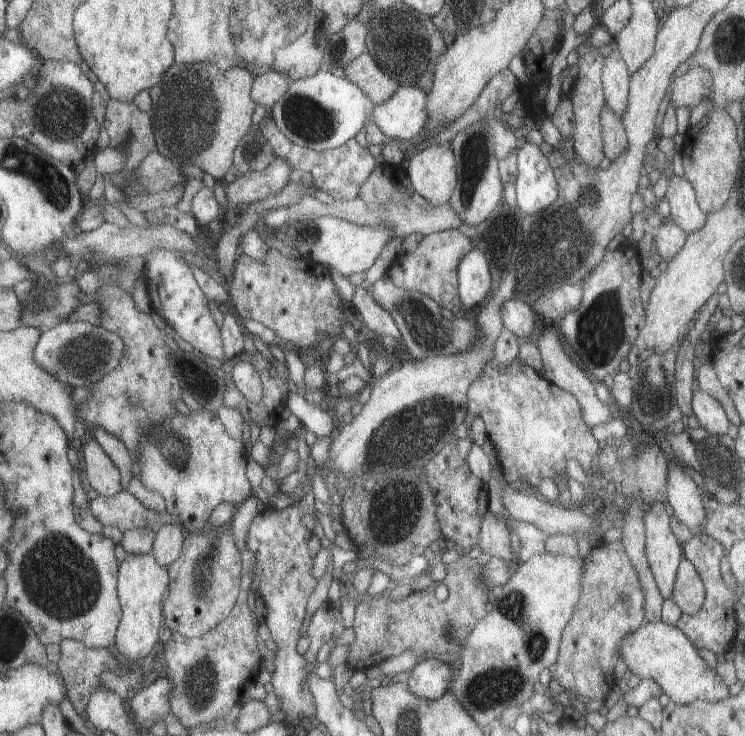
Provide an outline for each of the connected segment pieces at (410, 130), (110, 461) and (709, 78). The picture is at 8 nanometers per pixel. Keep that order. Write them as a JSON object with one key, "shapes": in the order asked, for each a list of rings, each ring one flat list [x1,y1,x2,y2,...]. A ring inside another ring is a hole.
{"shapes":[[[399,86,383,104,375,106,373,122,391,140,409,140,427,124,427,92,421,86]],[[89,438,85,444,85,462,87,462,87,480,93,490,101,496,117,496,123,492,123,470,115,462,115,458,103,448,97,438]],[[697,66,673,80,671,102,675,108,679,108,679,106,693,108,703,98,713,100,713,74,709,74,709,70,703,70,701,66]]]}

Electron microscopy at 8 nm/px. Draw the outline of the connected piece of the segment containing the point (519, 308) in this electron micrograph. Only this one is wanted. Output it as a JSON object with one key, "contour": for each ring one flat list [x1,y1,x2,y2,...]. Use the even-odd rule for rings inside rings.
{"contour":[[507,300,501,306,501,322,505,330,515,332,521,340,527,340,533,332,533,324,537,320,535,310,519,300]]}

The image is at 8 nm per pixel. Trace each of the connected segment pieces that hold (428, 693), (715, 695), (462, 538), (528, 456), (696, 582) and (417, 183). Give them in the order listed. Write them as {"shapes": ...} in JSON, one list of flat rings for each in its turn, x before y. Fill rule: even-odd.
{"shapes":[[[429,658,415,664,415,668,411,670,409,690,413,690,413,694,417,694,419,698,439,700,449,692,453,678,455,678,455,670,449,664]],[[661,620,657,624,643,624,623,640,621,656,625,658,627,674,635,674,639,680,651,678,657,682,663,694,669,696,671,704,693,704,697,700,717,704,729,698,729,686,717,676,715,668,697,654,697,648,689,642,687,634,673,624]],[[451,440,447,446,441,448,439,454,433,454,433,458,423,468,429,486,435,492,435,504,437,504,437,520,443,530,443,540,453,540,455,544,463,546,465,552,475,548,481,540,481,524,483,516,489,510,487,508,487,482,483,482,479,476,475,476,469,470,467,456,473,444,465,440]],[[495,356,487,360,481,376,477,376,477,380,471,382,467,400,469,400,467,402,469,412,485,420,487,442,495,450,495,460,507,484,517,480,527,480,531,484,531,492,535,492,535,488,543,478,555,478,555,474,565,474,565,462,569,458,583,462,585,458,593,460,603,448,603,444,599,444,599,440,593,436,591,426,583,420,583,410,579,400,571,392,551,384,535,368,525,364,519,356,505,368,497,366]],[[683,558,677,568,677,578,675,578,675,586,671,592,671,600,685,614,695,614,695,612,699,612,701,604,705,602,705,596,707,596,707,588,701,582,699,572,695,570,695,566,689,560]],[[447,144,415,152,405,172,415,192,431,206,441,206,451,200,457,186,457,158]]]}

